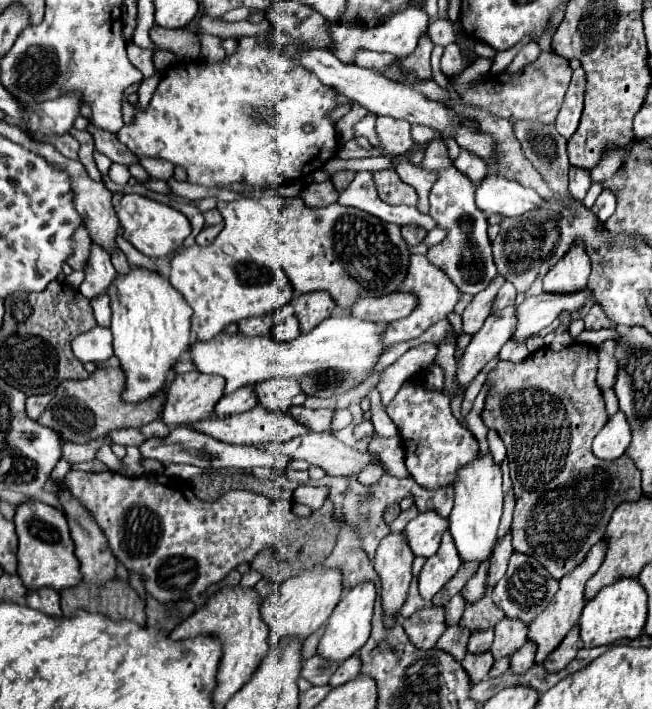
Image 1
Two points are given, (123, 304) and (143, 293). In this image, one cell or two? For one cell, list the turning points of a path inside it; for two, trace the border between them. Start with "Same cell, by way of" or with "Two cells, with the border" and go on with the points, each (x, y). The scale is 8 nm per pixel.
Same cell, by way of (132, 300)

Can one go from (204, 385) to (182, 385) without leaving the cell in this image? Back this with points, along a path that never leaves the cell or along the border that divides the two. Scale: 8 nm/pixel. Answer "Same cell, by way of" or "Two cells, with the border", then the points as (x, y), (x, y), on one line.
Same cell, by way of (193, 388)

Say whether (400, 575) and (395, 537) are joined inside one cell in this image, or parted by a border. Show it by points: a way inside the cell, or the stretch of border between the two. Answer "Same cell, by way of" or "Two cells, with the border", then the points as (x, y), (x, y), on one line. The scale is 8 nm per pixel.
Same cell, by way of (390, 557)

